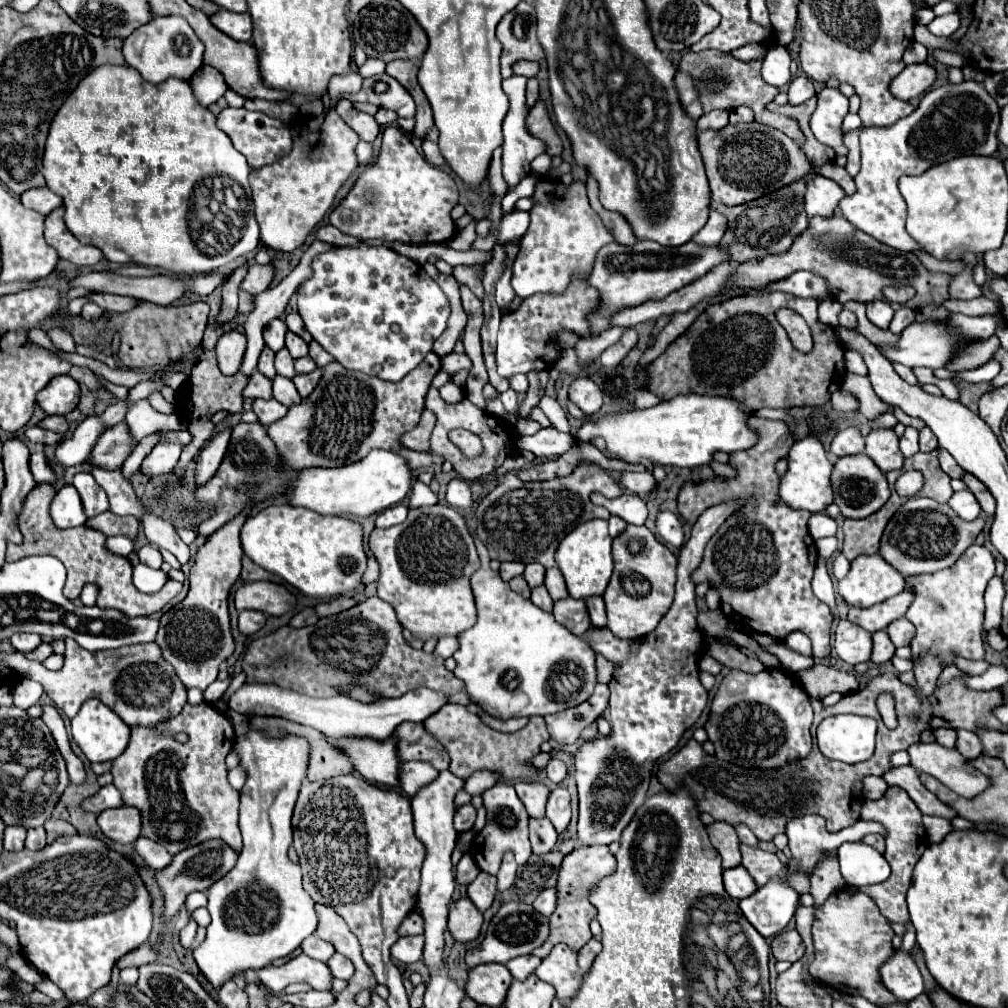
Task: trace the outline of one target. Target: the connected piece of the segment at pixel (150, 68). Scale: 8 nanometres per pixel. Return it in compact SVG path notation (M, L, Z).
M154 17L150 23L138 27L124 39L124 59L130 67L138 69L148 83L162 83L168 77L188 81L198 67L202 67L204 45L196 37L194 29L182 17Z

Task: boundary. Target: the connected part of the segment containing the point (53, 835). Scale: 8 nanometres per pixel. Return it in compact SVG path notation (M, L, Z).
M48 819L48 821L44 823L44 829L46 829L46 833L48 833L48 843L52 843L54 839L64 837L64 835L76 835L76 829L74 829L70 823L66 823L66 821L56 821L56 819Z

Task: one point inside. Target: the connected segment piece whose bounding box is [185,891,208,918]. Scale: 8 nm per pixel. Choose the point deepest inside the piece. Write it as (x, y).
(196, 900)

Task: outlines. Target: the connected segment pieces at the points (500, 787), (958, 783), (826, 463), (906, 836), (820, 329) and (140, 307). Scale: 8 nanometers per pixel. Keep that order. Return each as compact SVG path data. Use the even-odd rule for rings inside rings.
M496 783L494 787L490 787L488 791L482 793L484 799L484 807L488 813L486 825L484 829L474 837L468 853L474 857L476 865L490 875L496 875L502 863L502 857L506 851L512 851L516 855L516 863L518 865L526 865L526 861L530 859L532 851L530 851L530 841L528 841L528 813L522 805L522 801L518 799L516 791L512 785L508 783Z
M914 743L908 747L910 765L920 773L928 773L962 797L974 797L990 787L990 777L980 773L972 761L956 749L938 743Z
M806 437L806 439L796 441L788 453L788 471L780 477L780 487L778 487L780 499L792 509L806 509L810 513L824 511L832 503L830 473L832 473L832 461L828 459L818 439Z
M888 787L886 793L876 799L876 801L864 801L862 803L862 813L860 819L864 821L876 821L880 825L886 827L886 861L892 867L892 875L878 885L866 885L860 887L862 893L866 893L880 909L880 913L890 921L890 923L900 923L900 925L908 925L910 923L910 915L908 915L908 907L906 907L906 891L912 883L912 871L914 865L918 863L918 859L922 857L922 853L928 847L928 837L926 837L926 829L922 825L922 813L918 811L916 803L910 799L910 795L900 789L900 787Z
M788 293L732 297L724 303L708 305L690 329L648 365L654 375L654 383L650 383L648 389L664 399L688 393L728 397L748 411L762 407L792 409L824 405L826 399L842 387L846 369L844 349L834 341L834 329L820 323L816 307L818 301L796 299ZM780 307L790 307L806 319L814 337L814 349L810 353L800 353L792 347L786 331L774 317L774 311ZM724 321L726 331L710 331Z
M138 301L134 309L126 313L114 313L110 317L110 327L120 335L118 359L126 369L146 369L154 371L170 361L178 359L182 353L192 351L198 341L202 341L210 307L206 303L190 305L156 305L150 301Z

